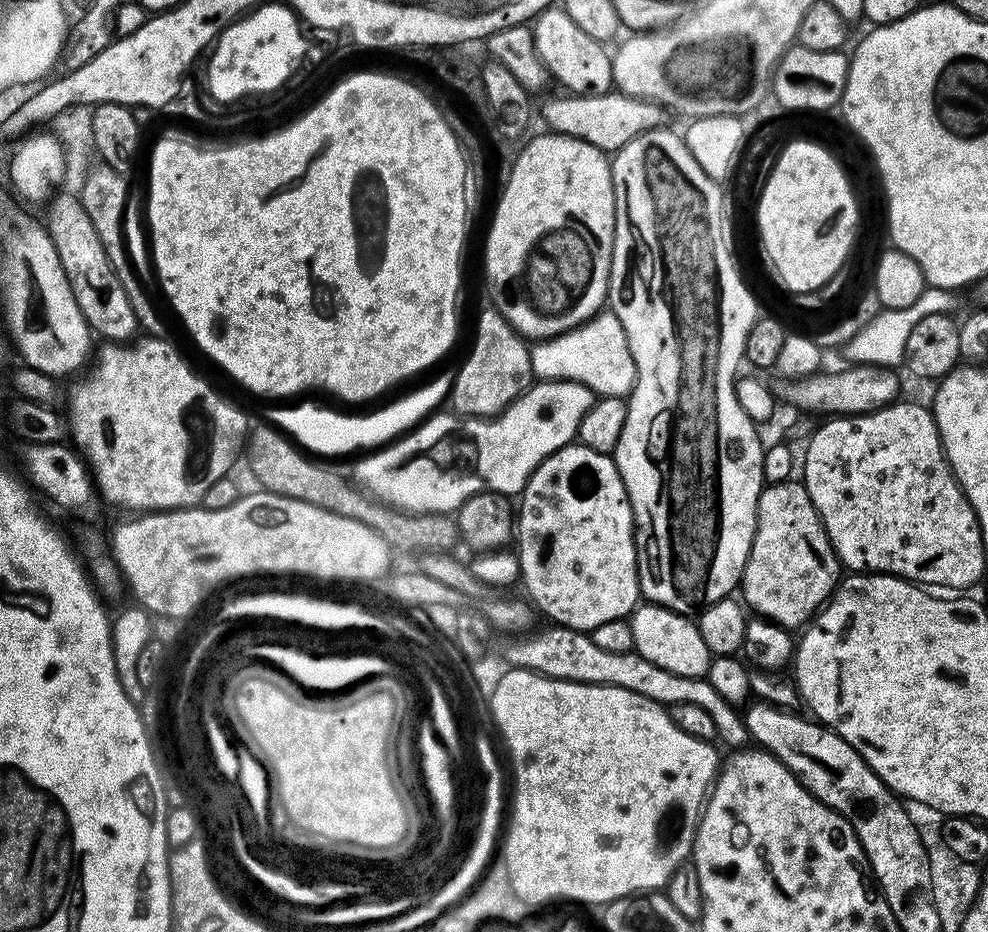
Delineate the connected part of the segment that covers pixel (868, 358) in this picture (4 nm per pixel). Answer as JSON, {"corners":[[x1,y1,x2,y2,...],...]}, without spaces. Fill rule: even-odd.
{"corners":[[925,287,924,293,918,298,918,302,913,302,911,306,905,308,885,308,867,322,862,330,856,334,842,348,842,353,849,365,870,364,874,368,891,368,903,365,904,351,906,350,906,341,910,339,910,334,922,318,930,314,955,313,957,293,950,288],[897,364,897,365,896,365]]}

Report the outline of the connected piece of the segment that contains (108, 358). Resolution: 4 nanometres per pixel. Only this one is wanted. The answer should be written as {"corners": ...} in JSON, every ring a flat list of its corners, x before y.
{"corners":[[145,338,145,339,146,340,137,339,135,342,101,343,102,345,101,348,99,345,98,351,95,353,95,356,94,356,94,363,96,362,96,365,93,366,92,364,91,367,89,367,87,371,85,371,83,375,79,377,79,379,81,378,81,380,78,381,77,384,74,385,73,388,69,390,69,392,68,392,68,389,66,392,66,404,68,400,68,412,66,411,66,428,67,428,67,431,70,433,70,440,72,436,73,441,71,440,71,443,75,445,75,447,78,449,79,455,82,457,85,465,87,465,87,467,90,469,90,475,94,481,94,487,98,493,99,499,103,501,103,503,105,500,106,503,113,504,113,506,116,508,125,508,125,510,128,511,125,513,128,513,128,514,147,514,149,512,171,512,172,509,174,508,191,508,193,506,199,505,201,503,203,496,206,494,206,492,210,490,210,488,214,486,216,482,218,482,220,479,224,477,227,477,229,473,232,472,230,471,232,468,232,463,235,462,236,455,238,455,239,452,241,455,241,452,242,452,242,446,240,450,240,443,242,443,242,445,245,443,246,437,249,435,249,432,250,432,250,427,248,428,247,418,244,417,243,414,240,413,239,410,235,408,235,403,233,403,231,399,227,400,224,404,220,403,220,400,216,399,216,396,214,396,212,392,209,392,209,390,207,390,204,387,204,384,201,384,200,380,196,380,195,376,189,376,187,368,184,368,184,366,180,364,180,360,177,360,176,356,173,355,173,353,175,352,175,346,173,346,172,344,169,344,164,340,159,340,155,338]]}

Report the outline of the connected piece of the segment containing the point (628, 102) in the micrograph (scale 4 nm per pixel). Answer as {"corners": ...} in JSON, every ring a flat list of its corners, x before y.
{"corners":[[619,90,599,94,560,94,541,106,540,112,553,133,573,136,590,142,605,154,615,154,638,134,649,132,665,123,665,109,650,100,626,96]]}

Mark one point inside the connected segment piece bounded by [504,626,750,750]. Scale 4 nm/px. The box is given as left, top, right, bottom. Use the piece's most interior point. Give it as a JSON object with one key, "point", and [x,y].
{"point":[563,654]}

